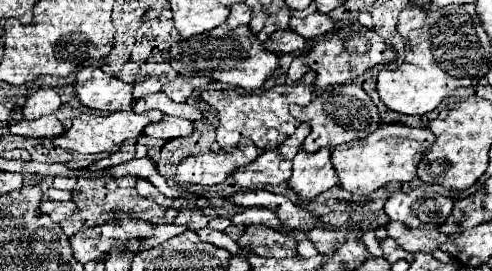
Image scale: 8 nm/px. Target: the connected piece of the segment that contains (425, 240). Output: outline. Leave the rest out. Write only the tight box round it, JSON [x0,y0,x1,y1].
[385,222,449,252]

